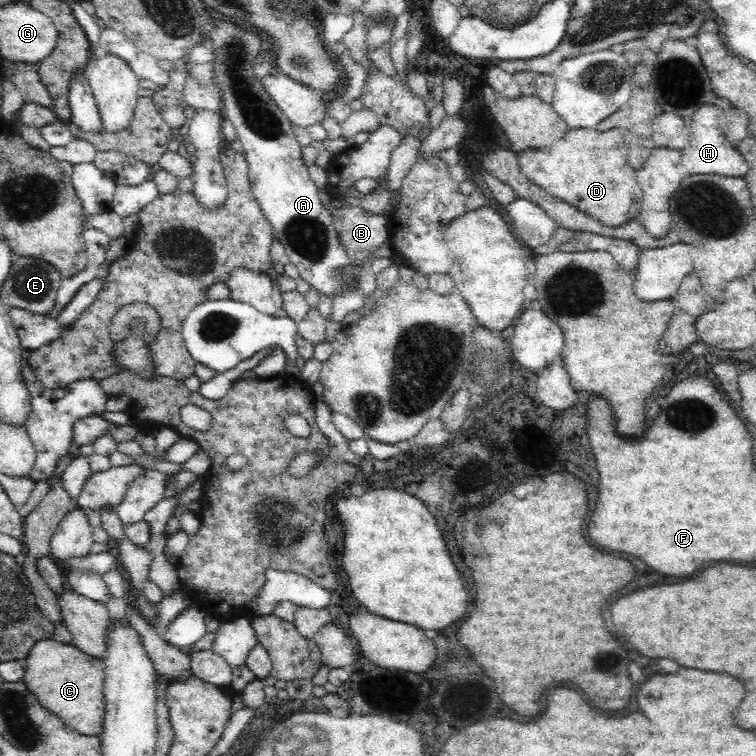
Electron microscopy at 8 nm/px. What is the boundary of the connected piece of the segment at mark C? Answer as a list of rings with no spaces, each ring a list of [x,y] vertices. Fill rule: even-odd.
[[[41,640],[31,648],[26,658],[23,681],[26,688],[38,697],[40,705],[56,714],[66,726],[85,736],[102,734],[105,718],[105,662],[102,658],[88,656],[74,645]]]

